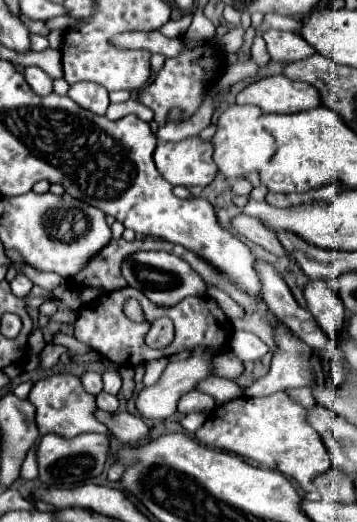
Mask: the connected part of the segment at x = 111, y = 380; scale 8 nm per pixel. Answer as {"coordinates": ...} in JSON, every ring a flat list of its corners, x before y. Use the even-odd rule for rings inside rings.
{"coordinates":[[107,368,103,372,103,384,105,384,105,388,103,388,105,392,119,394,119,390,121,390,121,376,119,376,119,372,115,368]]}

